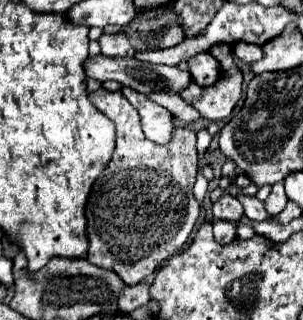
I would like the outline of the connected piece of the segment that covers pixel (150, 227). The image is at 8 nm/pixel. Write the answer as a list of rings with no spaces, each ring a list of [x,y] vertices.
[[[98,89],[90,93],[90,101],[116,123],[116,151],[110,167],[106,167],[104,173],[96,179],[86,205],[90,239],[88,261],[98,267],[116,271],[126,285],[138,285],[140,281],[148,279],[154,273],[154,269],[158,269],[156,265],[162,265],[168,257],[172,257],[176,251],[184,247],[200,217],[200,205],[192,195],[198,165],[196,133],[190,129],[176,129],[172,143],[156,145],[144,137],[138,111],[120,91],[112,93],[106,89]]]

